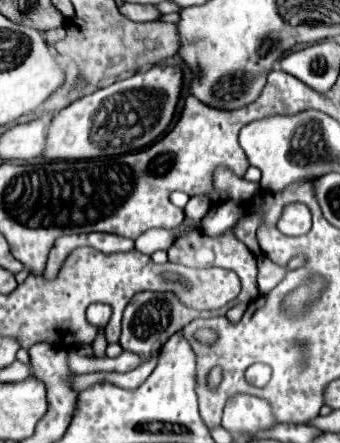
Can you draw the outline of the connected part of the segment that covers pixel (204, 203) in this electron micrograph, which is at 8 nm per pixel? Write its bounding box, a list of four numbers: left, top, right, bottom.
[183,196,211,222]

